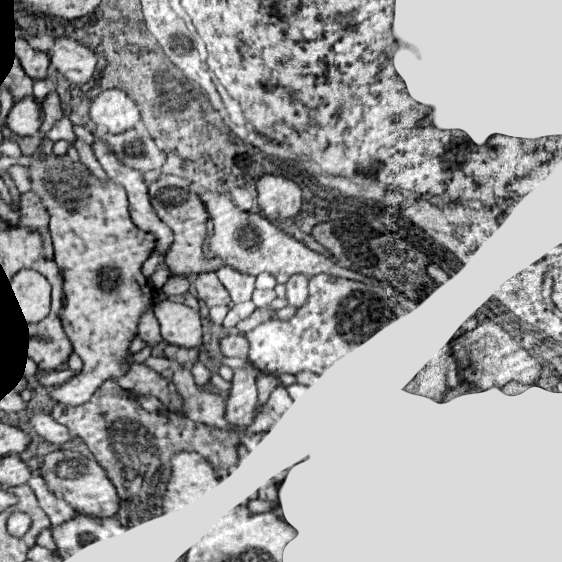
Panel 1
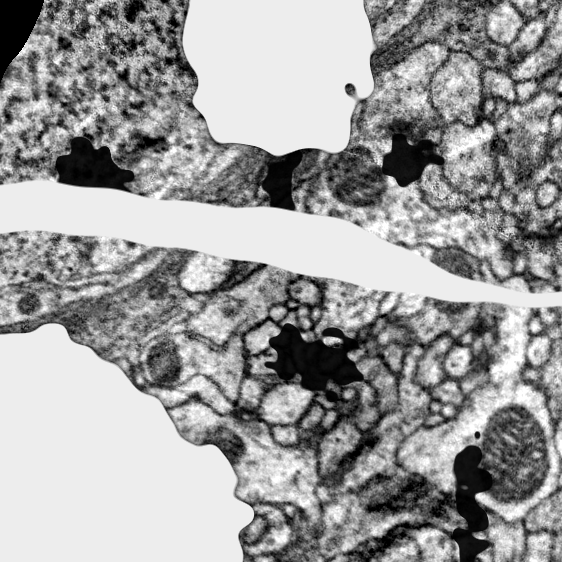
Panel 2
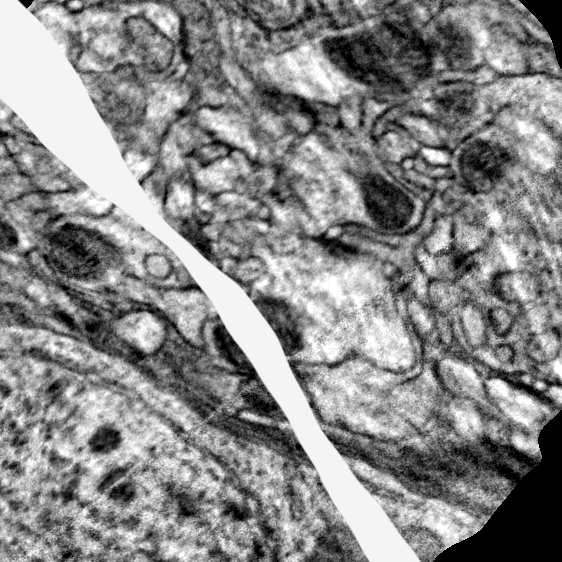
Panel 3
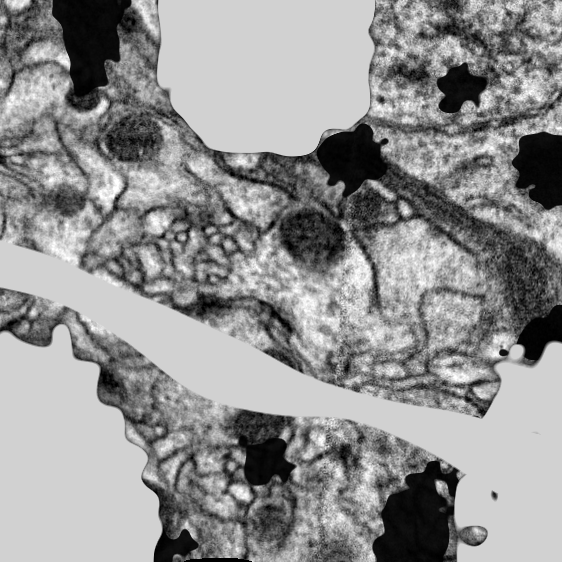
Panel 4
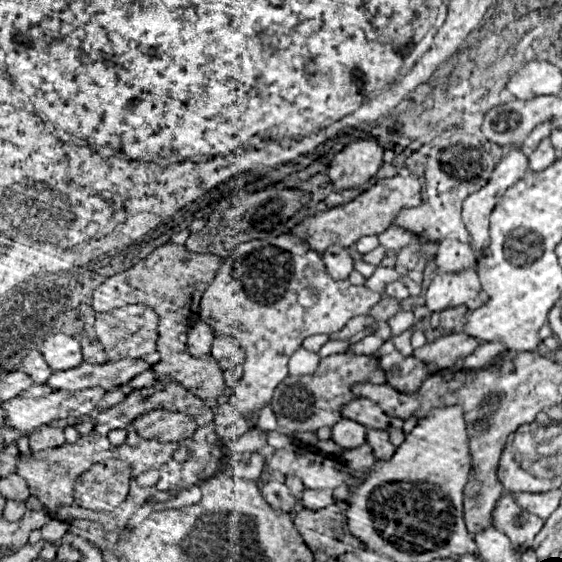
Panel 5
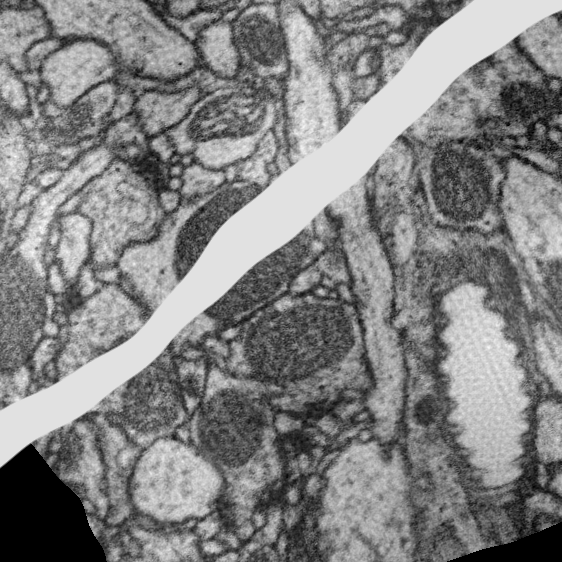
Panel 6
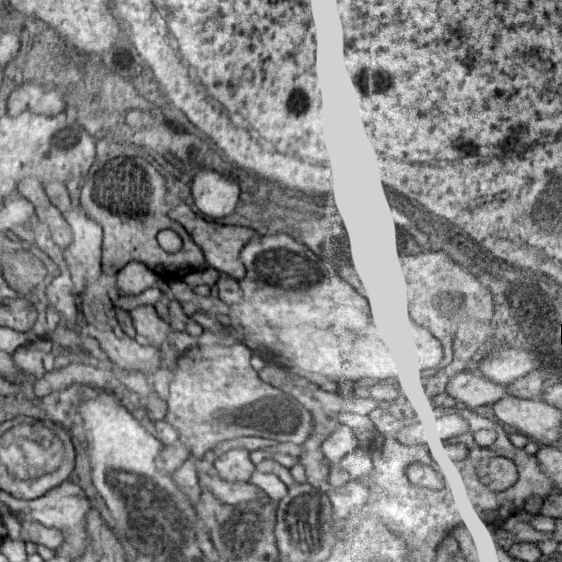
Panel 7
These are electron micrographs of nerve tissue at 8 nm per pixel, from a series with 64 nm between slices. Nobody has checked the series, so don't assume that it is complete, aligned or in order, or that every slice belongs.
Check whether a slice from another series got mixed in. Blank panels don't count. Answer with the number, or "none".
6

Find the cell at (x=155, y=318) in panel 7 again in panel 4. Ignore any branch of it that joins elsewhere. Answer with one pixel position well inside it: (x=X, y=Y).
(x=148, y=256)

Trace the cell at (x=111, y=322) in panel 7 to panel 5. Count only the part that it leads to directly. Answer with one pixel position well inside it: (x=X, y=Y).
(x=453, y=256)

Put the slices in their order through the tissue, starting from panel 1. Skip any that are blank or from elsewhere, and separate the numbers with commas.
1, 2, 5, 4, 3, 7

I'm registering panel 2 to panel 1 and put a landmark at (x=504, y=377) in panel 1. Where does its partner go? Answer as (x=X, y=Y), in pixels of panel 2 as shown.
(x=425, y=88)

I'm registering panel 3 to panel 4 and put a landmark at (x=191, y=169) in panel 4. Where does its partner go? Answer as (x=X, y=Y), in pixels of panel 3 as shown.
(x=132, y=278)

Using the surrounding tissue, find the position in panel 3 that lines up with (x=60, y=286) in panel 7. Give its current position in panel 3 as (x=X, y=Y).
(x=153, y=112)

